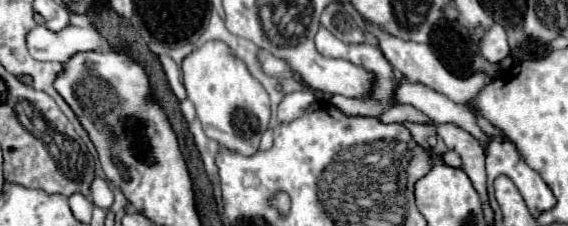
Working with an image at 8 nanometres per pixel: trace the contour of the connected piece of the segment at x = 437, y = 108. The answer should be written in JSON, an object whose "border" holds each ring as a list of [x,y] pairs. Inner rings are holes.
{"border":[[[405,76],[397,78],[397,86],[393,90],[393,100],[397,104],[411,104],[423,114],[427,114],[433,122],[437,124],[455,124],[463,130],[467,130],[479,144],[481,148],[487,148],[489,136],[479,128],[477,116],[465,106],[449,100],[447,96],[427,88],[425,84],[419,82],[409,82]]]}

